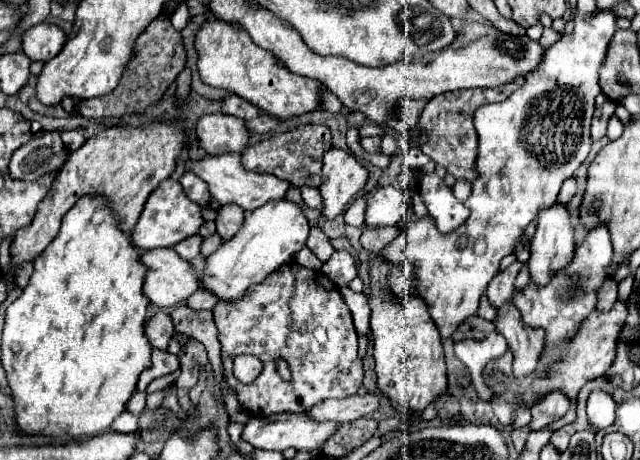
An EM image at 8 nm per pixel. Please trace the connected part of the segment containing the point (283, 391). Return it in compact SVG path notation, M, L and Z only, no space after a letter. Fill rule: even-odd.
M296 262L282 266L270 278L260 282L242 302L236 302L234 306L216 304L214 320L218 326L218 340L222 346L222 364L224 364L224 376L228 386L236 392L236 398L244 412L250 416L270 416L280 412L306 412L314 402L322 402L326 398L348 398L356 394L356 390L362 386L364 370L362 360L358 358L358 336L352 324L352 314L338 290L336 284L332 284L320 270L308 270ZM238 354L254 354L264 362L262 374L250 384L244 386L232 376L232 358ZM284 358L290 368L290 380L282 380L278 372L274 370L274 360Z

